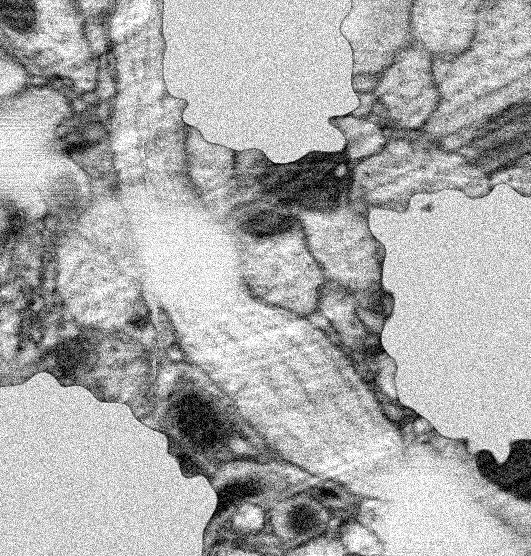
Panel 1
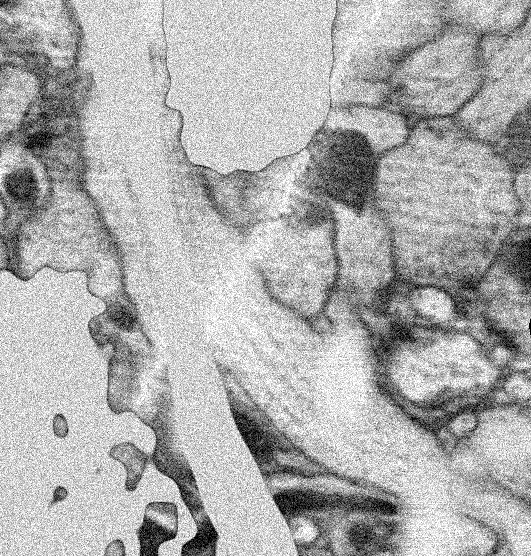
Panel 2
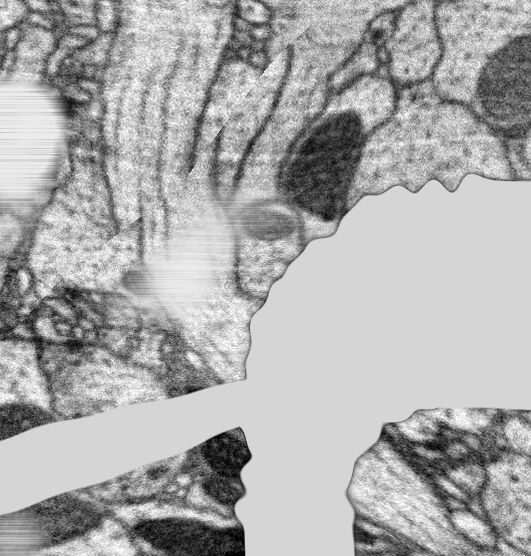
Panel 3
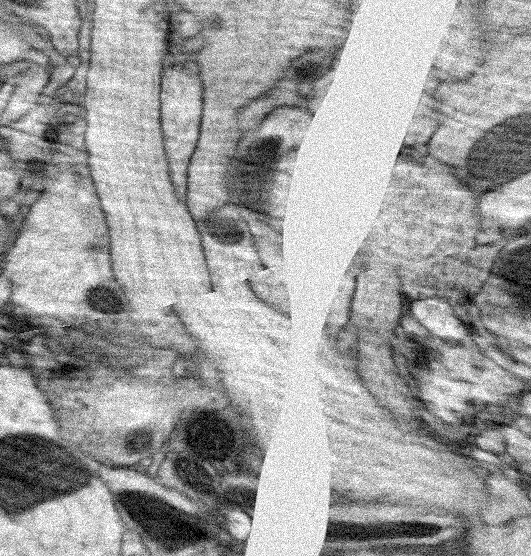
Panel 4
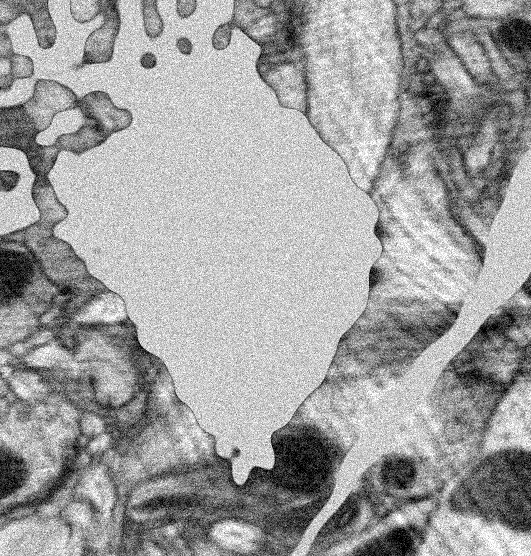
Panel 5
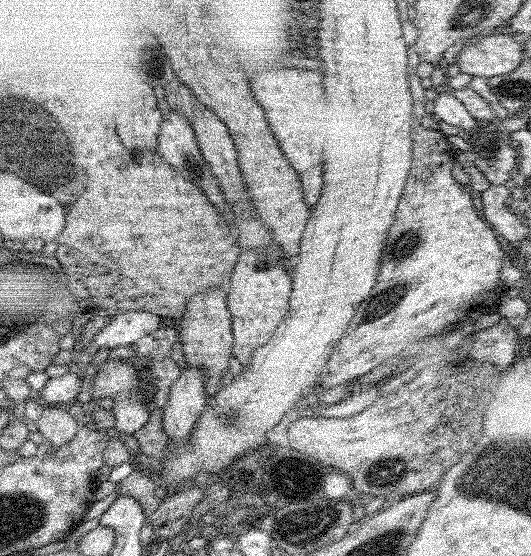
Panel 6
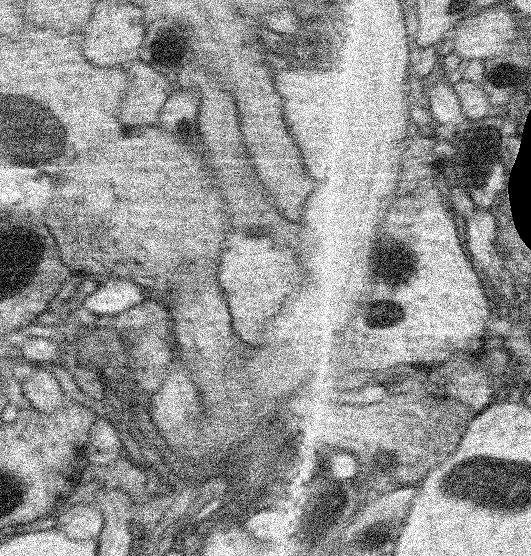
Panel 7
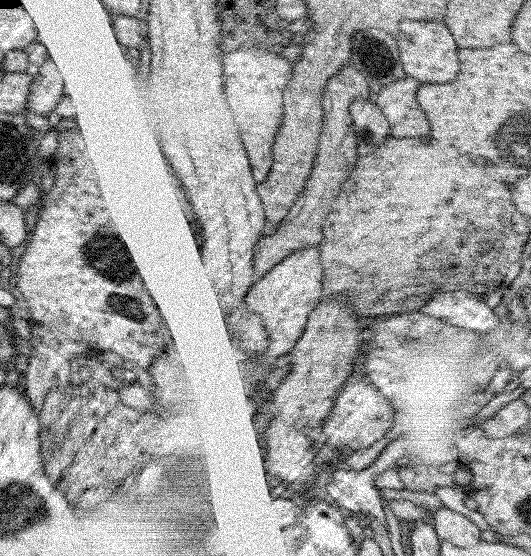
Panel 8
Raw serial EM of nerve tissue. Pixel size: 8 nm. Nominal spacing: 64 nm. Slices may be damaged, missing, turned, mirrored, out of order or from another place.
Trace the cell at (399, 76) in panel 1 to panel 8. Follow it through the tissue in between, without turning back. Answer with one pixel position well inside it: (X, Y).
(399, 104)

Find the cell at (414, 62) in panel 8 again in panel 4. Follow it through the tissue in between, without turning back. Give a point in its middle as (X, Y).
(451, 43)

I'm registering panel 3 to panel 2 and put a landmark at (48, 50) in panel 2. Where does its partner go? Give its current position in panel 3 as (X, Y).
(66, 8)

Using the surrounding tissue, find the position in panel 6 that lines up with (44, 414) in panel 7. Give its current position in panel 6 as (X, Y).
(61, 449)

